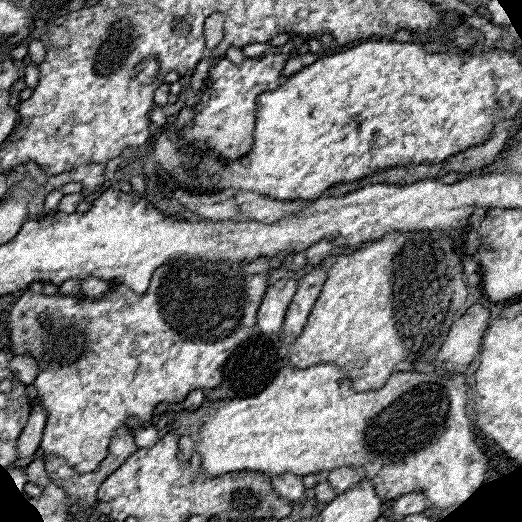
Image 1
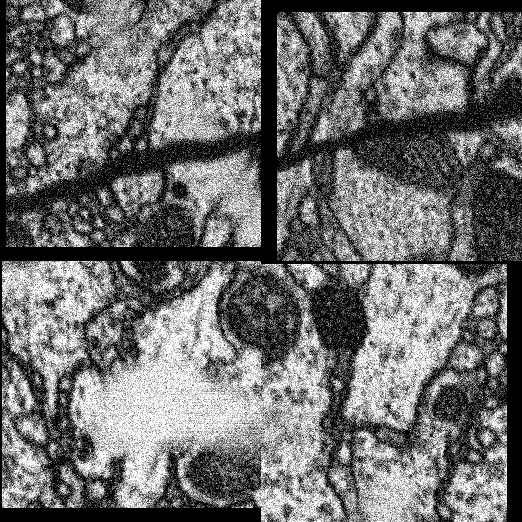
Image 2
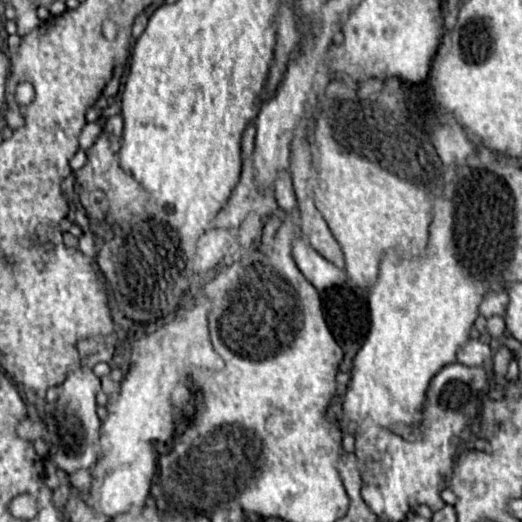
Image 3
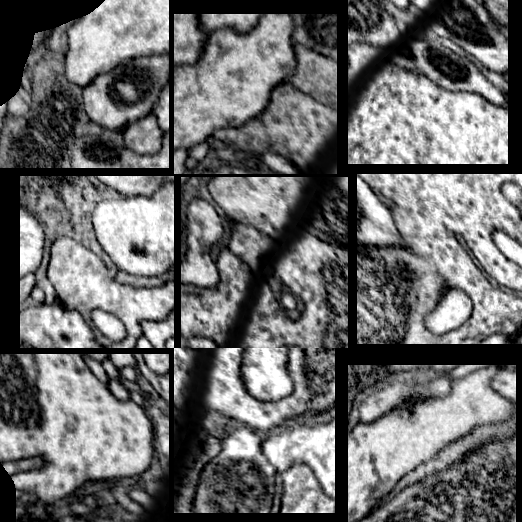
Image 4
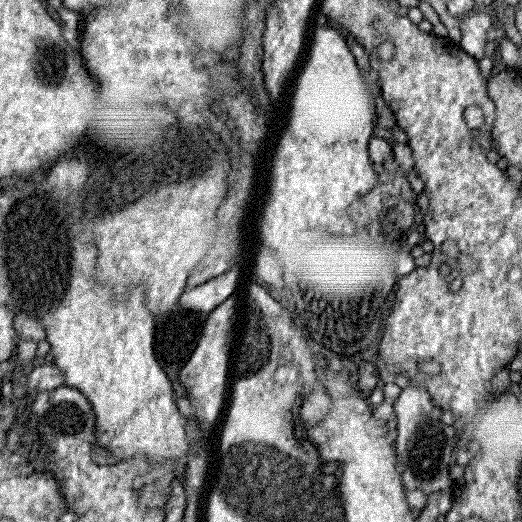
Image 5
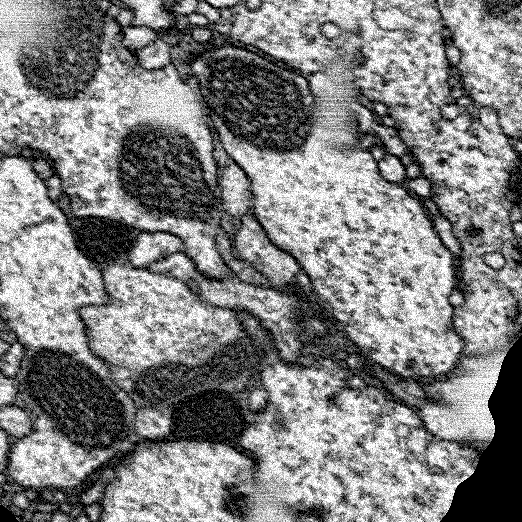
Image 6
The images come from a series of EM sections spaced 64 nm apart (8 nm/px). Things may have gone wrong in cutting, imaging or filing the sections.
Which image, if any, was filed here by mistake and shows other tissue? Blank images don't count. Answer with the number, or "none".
4

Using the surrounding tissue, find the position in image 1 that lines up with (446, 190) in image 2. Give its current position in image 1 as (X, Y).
(405, 360)

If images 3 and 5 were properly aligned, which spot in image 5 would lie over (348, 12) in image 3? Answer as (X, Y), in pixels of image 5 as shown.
(184, 36)

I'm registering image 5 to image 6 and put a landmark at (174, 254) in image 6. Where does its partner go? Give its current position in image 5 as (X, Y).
(220, 274)

